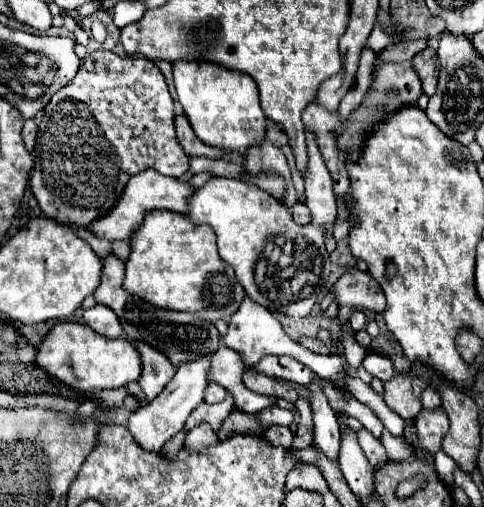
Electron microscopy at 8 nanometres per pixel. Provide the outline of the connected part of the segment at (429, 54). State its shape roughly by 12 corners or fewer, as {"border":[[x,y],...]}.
{"border":[[434,49],[412,59],[424,93],[436,92],[439,65]]}

